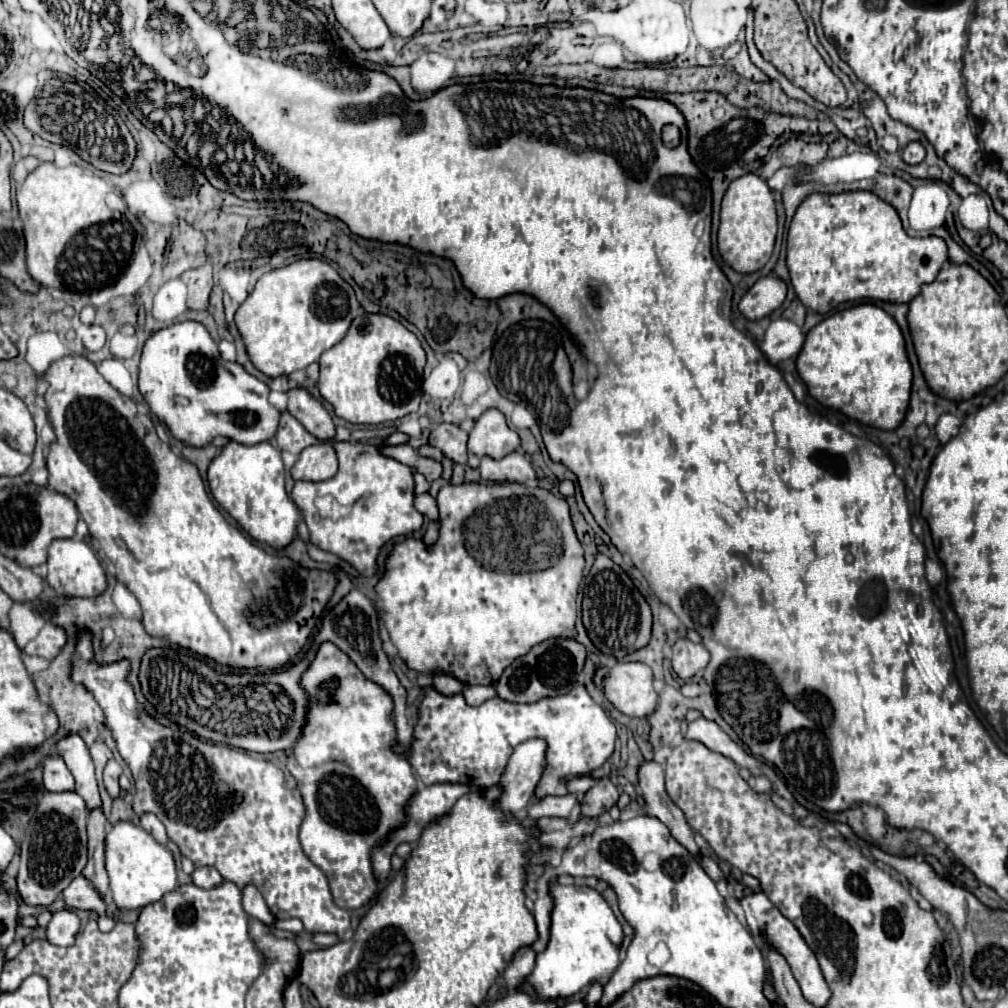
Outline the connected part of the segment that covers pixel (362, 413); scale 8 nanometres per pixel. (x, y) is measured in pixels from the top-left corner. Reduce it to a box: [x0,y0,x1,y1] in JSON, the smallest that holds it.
[318,314,426,424]

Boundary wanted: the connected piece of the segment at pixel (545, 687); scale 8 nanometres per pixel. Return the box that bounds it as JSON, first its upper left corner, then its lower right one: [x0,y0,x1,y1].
[496,638,586,702]

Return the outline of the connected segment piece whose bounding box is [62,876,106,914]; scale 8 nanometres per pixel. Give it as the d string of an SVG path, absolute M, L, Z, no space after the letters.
M82 876L74 878L70 882L70 886L62 892L62 896L64 896L64 902L68 908L94 910L96 914L100 914L102 910L106 912L104 900L98 896L98 892L94 892L94 888L90 888L90 882Z

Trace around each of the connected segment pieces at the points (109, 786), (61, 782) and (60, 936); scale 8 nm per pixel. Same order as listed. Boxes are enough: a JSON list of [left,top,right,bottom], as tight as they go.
[[104,760,122,798],[44,756,74,792],[46,910,80,946]]

